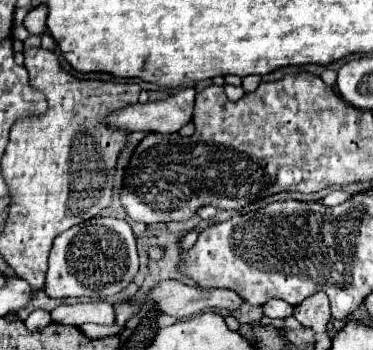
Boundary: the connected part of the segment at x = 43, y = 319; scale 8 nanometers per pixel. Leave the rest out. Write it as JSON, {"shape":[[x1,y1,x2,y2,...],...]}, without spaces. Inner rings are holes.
{"shape":[[41,309,33,311,33,313,27,317,27,321,25,321,27,329,31,329,31,331,35,331,35,329,43,329,43,327,49,325,49,323,51,323,51,315,49,315,47,311,41,311]]}

